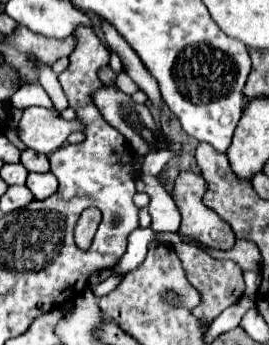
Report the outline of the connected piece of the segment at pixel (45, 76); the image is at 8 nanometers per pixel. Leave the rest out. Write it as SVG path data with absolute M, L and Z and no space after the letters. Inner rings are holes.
M38 63L39 83L46 90L48 96L58 112L64 111L68 106L68 99L62 90L58 76L52 71L51 67Z

